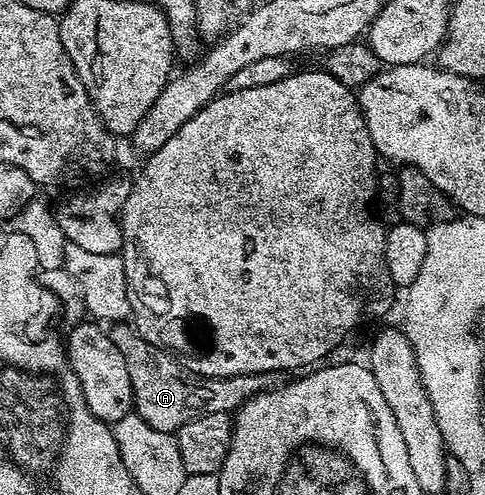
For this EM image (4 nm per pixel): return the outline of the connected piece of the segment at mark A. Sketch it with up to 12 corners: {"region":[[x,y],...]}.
{"region":[[133,326],[108,334],[132,377],[133,410],[176,433],[237,412],[281,371],[199,377]]}

